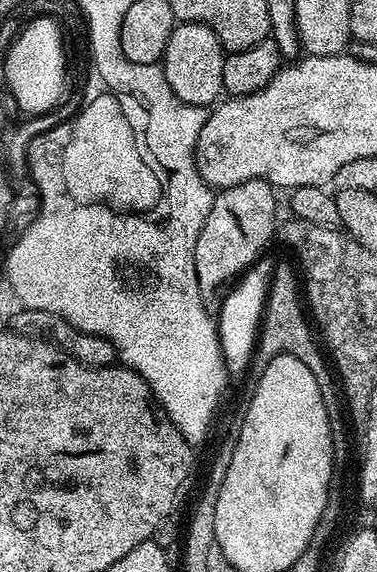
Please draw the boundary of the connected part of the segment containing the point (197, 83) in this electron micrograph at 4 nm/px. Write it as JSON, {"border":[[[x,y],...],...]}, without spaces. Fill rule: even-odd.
{"border":[[[184,22],[175,25],[168,40],[166,54],[160,63],[168,84],[184,104],[210,108],[223,97],[224,60],[227,51],[223,50],[216,32],[199,22]]]}

